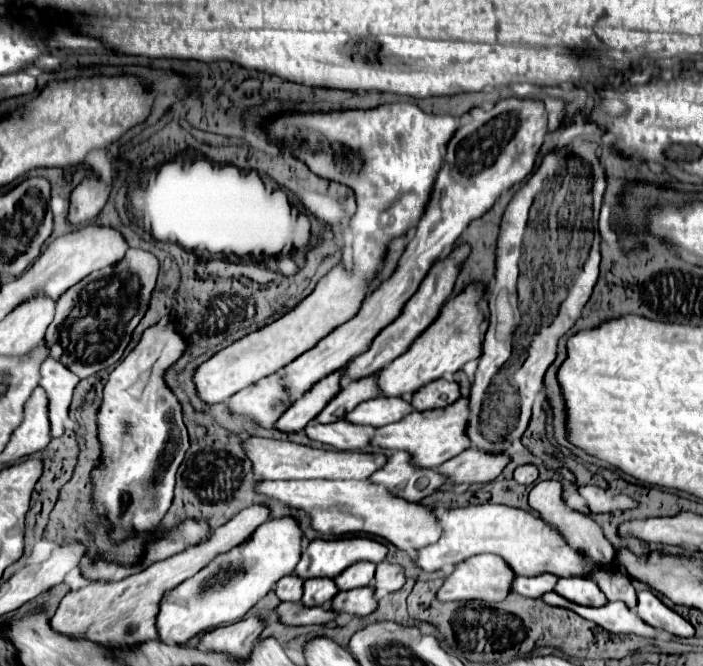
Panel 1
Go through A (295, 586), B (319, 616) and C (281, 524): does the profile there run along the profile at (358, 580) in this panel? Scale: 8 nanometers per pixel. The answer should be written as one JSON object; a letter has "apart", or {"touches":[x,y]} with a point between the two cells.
{"A":"apart","B":"apart","C":"apart"}

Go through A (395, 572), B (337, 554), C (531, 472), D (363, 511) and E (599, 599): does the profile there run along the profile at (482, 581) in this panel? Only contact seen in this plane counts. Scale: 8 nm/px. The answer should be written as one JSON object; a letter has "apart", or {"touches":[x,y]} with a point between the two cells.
{"A":"apart","B":"apart","C":"apart","D":"apart","E":"apart"}

